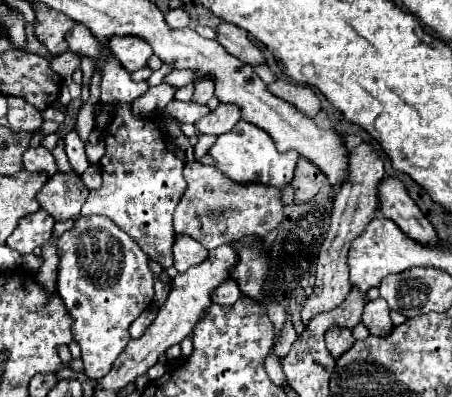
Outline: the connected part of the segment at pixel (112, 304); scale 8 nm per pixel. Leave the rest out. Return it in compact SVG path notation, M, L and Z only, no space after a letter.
M102 215L78 217L76 225L70 231L66 231L56 243L60 257L56 289L64 305L68 307L70 315L74 317L72 335L82 349L84 373L92 379L102 379L102 375L110 373L114 359L126 349L130 341L130 323L150 305L154 297L154 275L148 269L148 257L134 243L134 239L130 239L112 219L106 219Z

